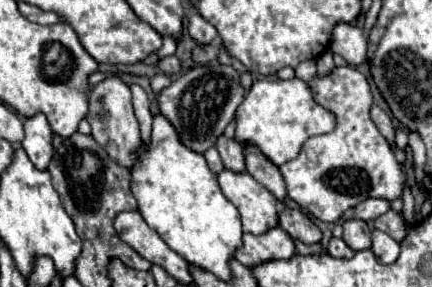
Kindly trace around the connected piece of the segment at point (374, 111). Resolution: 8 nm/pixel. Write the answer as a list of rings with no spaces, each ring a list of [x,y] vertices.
[[[373,105],[373,107],[371,107],[371,117],[373,117],[373,121],[375,121],[377,129],[383,133],[383,137],[389,141],[391,149],[397,149],[397,145],[395,145],[395,131],[393,131],[391,117],[389,117],[385,111],[381,111],[377,105]]]

